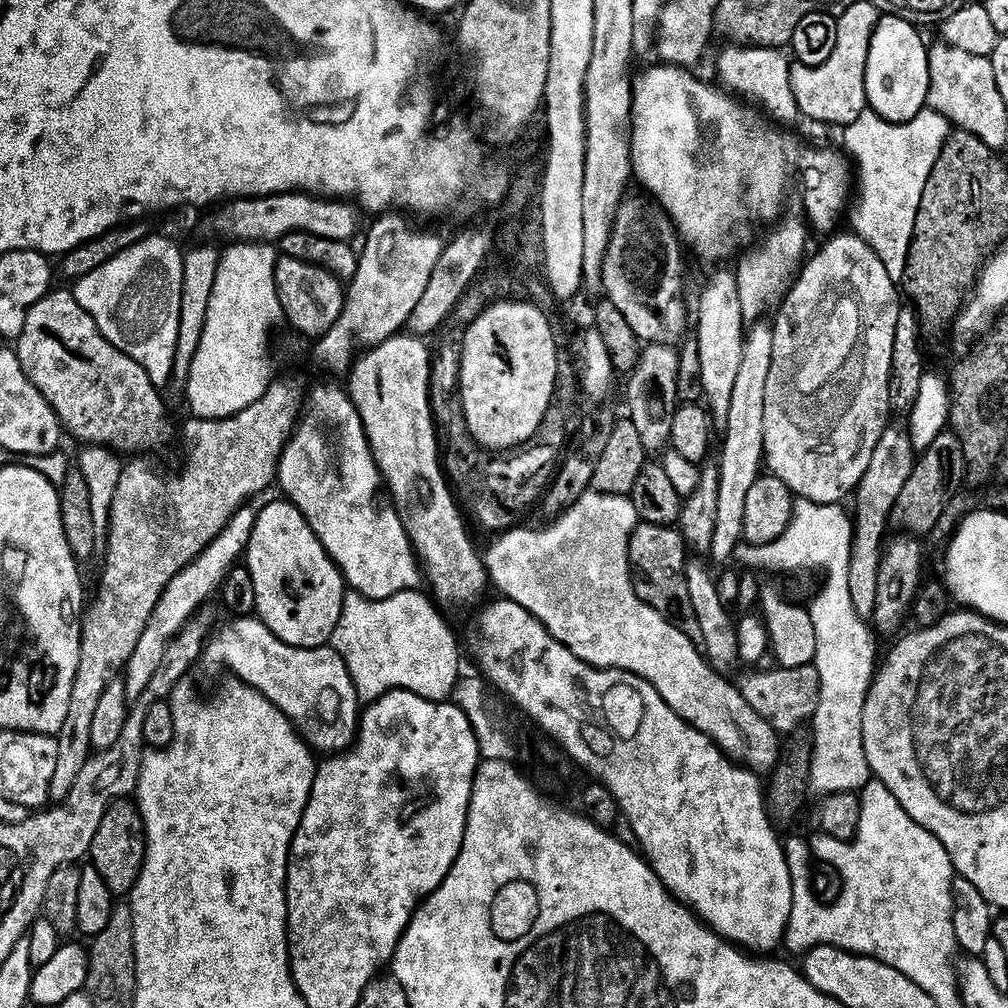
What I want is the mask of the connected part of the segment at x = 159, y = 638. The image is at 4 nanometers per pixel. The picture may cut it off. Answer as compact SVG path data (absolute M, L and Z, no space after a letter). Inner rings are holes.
M252 506L239 508L232 515L232 521L220 531L220 536L207 550L194 561L186 570L179 573L166 588L142 638L138 638L138 646L122 673L126 698L129 702L138 702L146 694L150 686L150 678L158 674L158 666L168 649L168 643L184 629L184 623L196 615L201 608L209 603L208 599L225 581L226 573L237 563L236 560L245 555L248 543L254 530L257 509ZM236 560L236 561L235 561Z

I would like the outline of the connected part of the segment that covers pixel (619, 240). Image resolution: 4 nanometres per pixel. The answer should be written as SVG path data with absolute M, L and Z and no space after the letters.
M631 199L620 205L606 250L603 295L607 303L614 305L618 314L630 322L630 330L634 330L645 345L676 346L690 332L688 308L684 305L682 242L671 223L652 208Z

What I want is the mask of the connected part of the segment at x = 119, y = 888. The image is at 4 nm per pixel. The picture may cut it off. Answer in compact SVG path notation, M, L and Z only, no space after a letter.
M128 798L117 800L110 806L110 810L106 810L102 826L98 826L98 834L94 834L90 853L91 867L102 874L102 882L106 882L113 897L127 897L136 888L147 853L148 835L144 832L144 819L139 807Z

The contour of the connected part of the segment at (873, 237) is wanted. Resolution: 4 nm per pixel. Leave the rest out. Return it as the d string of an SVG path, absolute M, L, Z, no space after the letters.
M866 110L843 132L843 151L854 161L858 184L860 180L860 205L852 220L856 227L853 228L855 235L870 245L892 280L903 281L918 210L922 206L926 186L932 181L932 171L936 169L940 153L948 143L948 119L937 112L925 110L905 124L891 124L877 112Z

